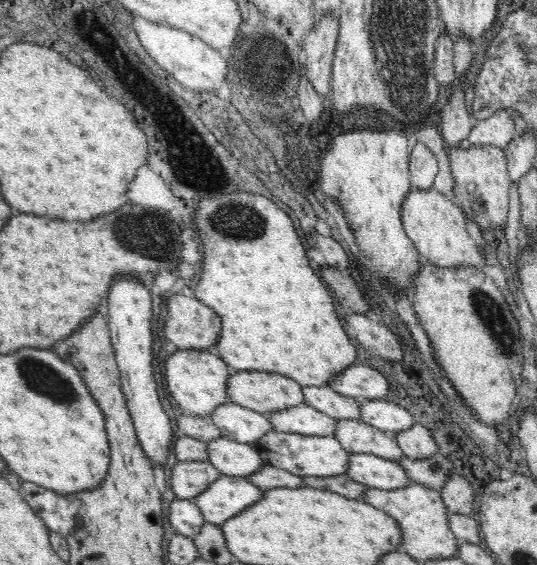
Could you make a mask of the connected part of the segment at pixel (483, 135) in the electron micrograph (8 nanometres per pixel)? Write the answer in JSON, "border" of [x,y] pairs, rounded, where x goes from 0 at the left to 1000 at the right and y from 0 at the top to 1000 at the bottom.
{"border":[[[935,195],[886,214],[872,246],[883,257],[922,257],[939,264],[959,241],[957,212],[948,196]]]}

